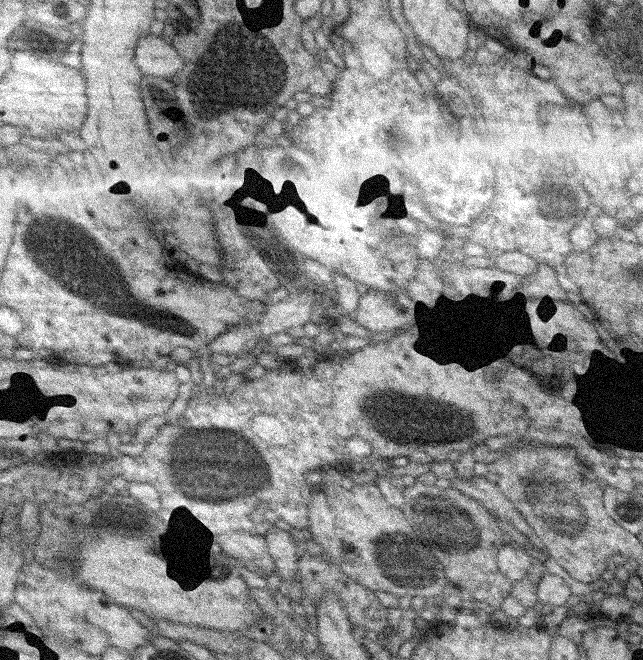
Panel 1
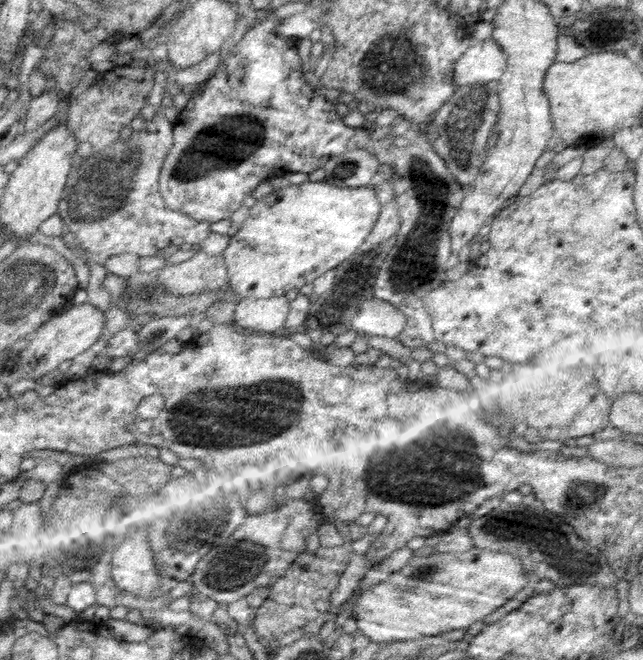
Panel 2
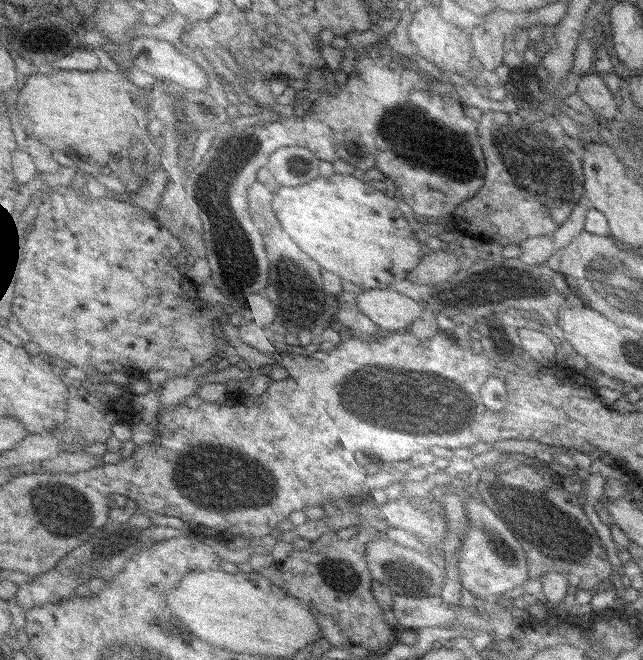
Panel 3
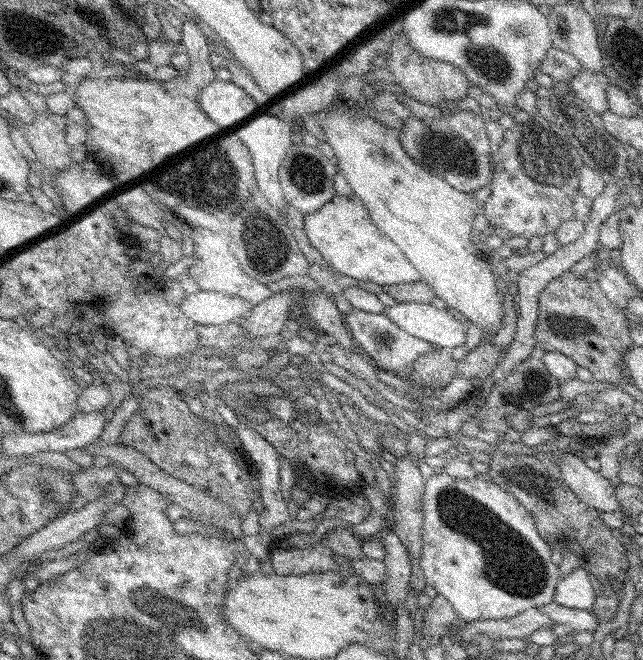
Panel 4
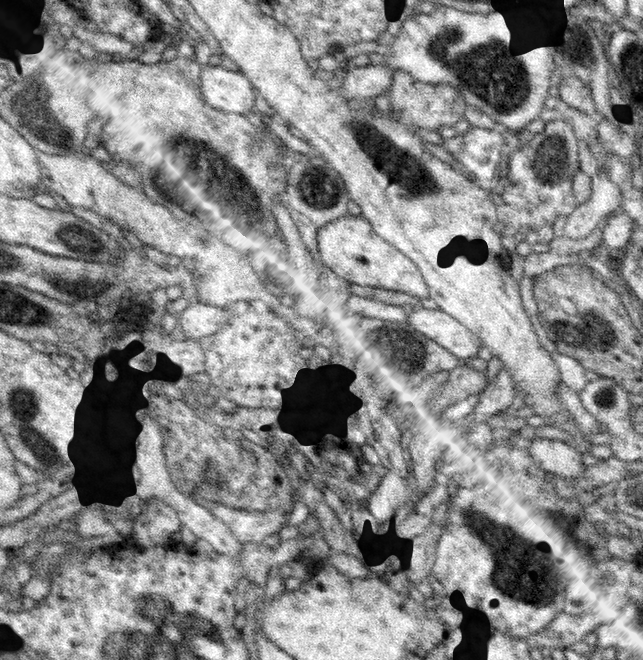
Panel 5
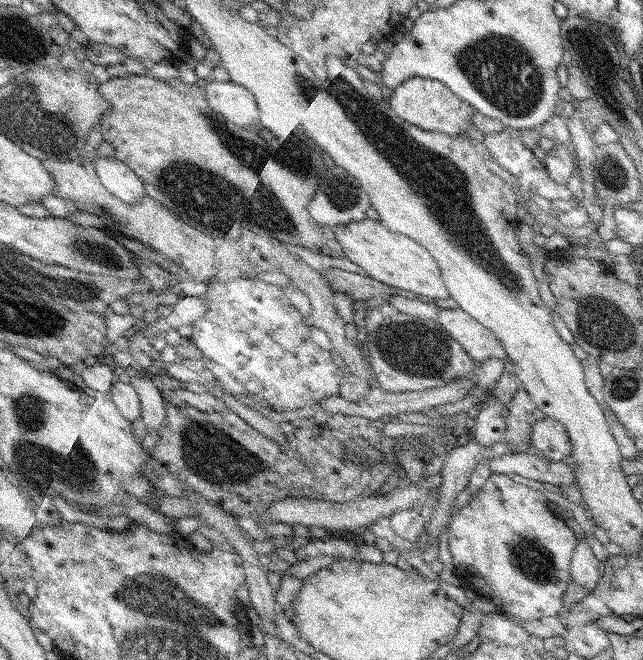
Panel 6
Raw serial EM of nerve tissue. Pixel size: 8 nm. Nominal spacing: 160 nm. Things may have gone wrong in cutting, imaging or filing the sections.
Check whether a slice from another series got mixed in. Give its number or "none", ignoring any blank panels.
none

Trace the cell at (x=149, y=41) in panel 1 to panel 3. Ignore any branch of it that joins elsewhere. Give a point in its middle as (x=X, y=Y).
(x=157, y=57)

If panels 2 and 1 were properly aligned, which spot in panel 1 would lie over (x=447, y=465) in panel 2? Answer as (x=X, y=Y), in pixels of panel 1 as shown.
(x=196, y=463)

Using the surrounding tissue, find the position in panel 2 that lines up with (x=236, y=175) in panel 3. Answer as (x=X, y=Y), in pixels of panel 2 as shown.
(x=404, y=184)

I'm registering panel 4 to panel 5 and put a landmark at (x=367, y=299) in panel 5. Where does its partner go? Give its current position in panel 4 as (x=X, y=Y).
(x=366, y=294)

